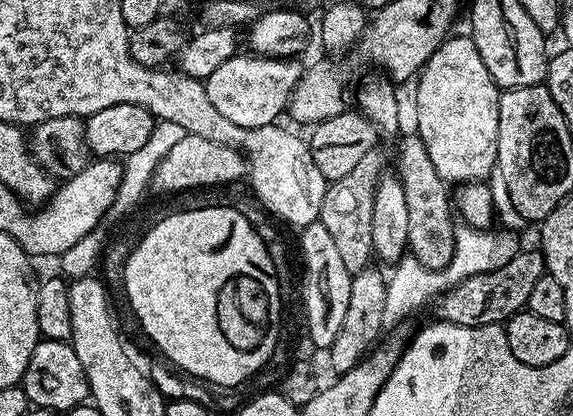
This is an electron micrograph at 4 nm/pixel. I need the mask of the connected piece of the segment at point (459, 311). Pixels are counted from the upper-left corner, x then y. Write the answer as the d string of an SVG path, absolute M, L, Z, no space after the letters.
M522 250L514 258L510 258L510 262L489 267L441 292L434 300L435 319L445 324L473 328L487 324L503 325L515 312L525 311L530 294L534 294L534 286L538 286L538 278L546 274L544 253L535 251Z

